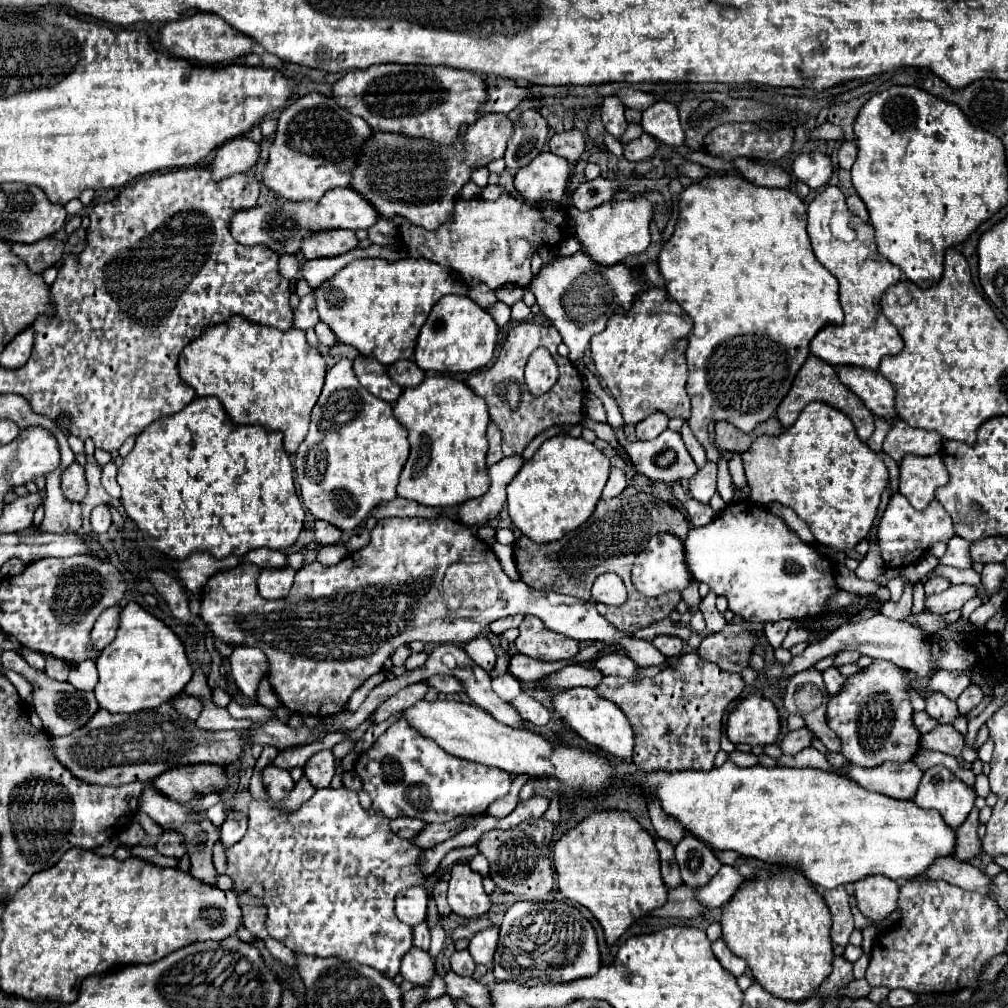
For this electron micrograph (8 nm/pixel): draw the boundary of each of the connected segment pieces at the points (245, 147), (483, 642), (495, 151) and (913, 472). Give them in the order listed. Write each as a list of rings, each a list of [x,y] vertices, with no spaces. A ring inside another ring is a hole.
[[[246,135],[236,137],[230,143],[224,143],[212,161],[214,179],[218,181],[228,175],[246,173],[258,161],[260,151],[262,151],[262,147],[258,143],[254,143],[252,139],[248,139]]]
[[[478,635],[476,639],[468,641],[464,645],[464,649],[474,659],[474,663],[478,663],[480,667],[484,667],[484,669],[492,669],[494,667],[494,661],[496,661],[494,647],[492,647],[492,643],[484,635]]]
[[[482,115],[452,145],[374,131],[360,149],[348,187],[360,193],[382,219],[394,219],[398,215],[412,225],[434,231],[452,219],[454,203],[460,197],[460,189],[470,181],[472,171],[504,155],[510,135],[512,121],[506,115]]]
[[[908,455],[900,465],[900,493],[914,509],[924,511],[934,501],[934,491],[948,483],[948,471],[940,455]]]

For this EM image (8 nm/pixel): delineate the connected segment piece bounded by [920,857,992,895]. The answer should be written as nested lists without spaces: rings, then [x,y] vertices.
[[[954,857],[936,859],[936,863],[932,863],[932,867],[928,867],[928,871],[924,871],[920,877],[930,879],[930,881],[946,881],[946,883],[956,885],[960,889],[976,891],[982,895],[988,893],[988,885],[992,881],[978,867],[964,863],[964,861],[958,861]]]

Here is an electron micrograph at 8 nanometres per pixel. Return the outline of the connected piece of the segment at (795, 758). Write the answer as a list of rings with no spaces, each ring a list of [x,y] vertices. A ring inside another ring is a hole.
[[[808,747],[796,755],[782,755],[778,759],[778,765],[782,765],[782,767],[816,767],[822,771],[836,771],[836,767],[830,765],[828,759],[814,747]]]

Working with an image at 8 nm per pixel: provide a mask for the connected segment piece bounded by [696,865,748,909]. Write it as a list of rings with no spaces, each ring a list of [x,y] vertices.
[[[722,865],[722,869],[712,877],[712,881],[702,887],[696,889],[700,901],[708,907],[722,907],[724,903],[728,903],[732,899],[732,895],[746,883],[748,879],[744,875],[740,875],[740,871],[736,867],[730,865]]]

